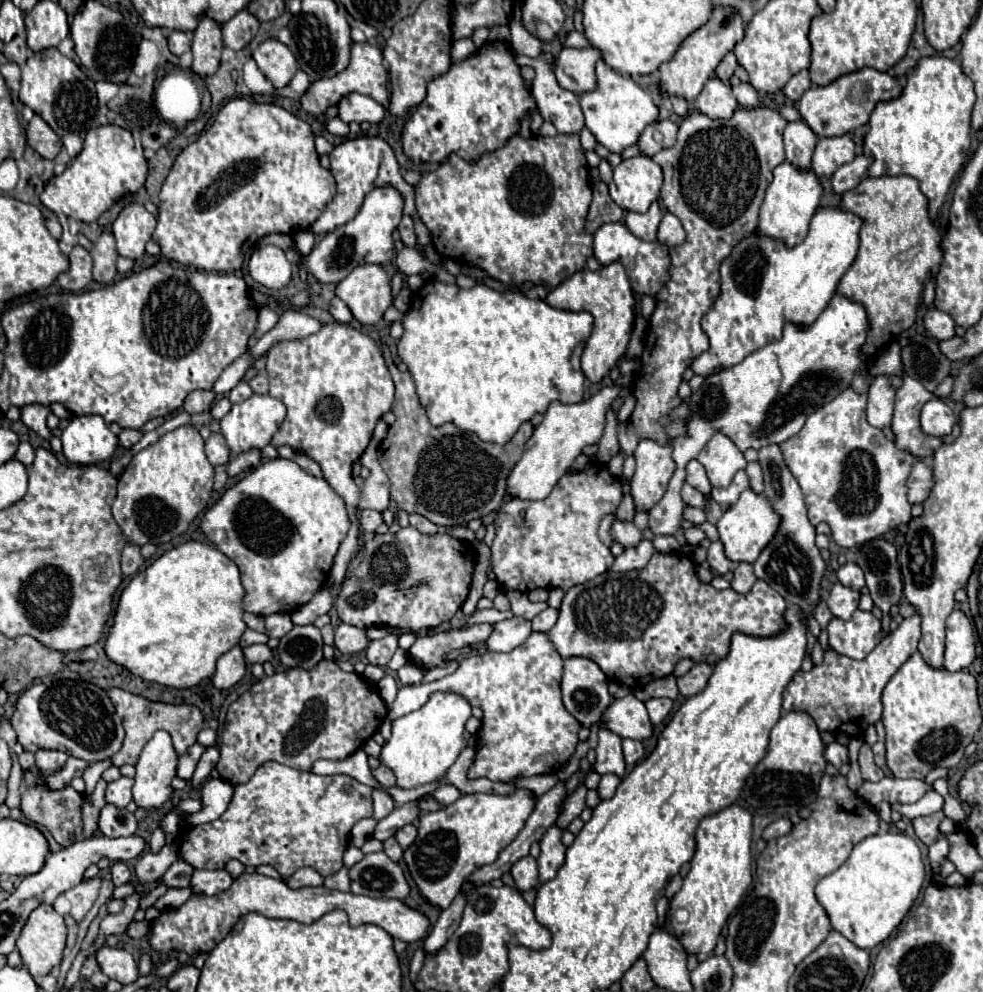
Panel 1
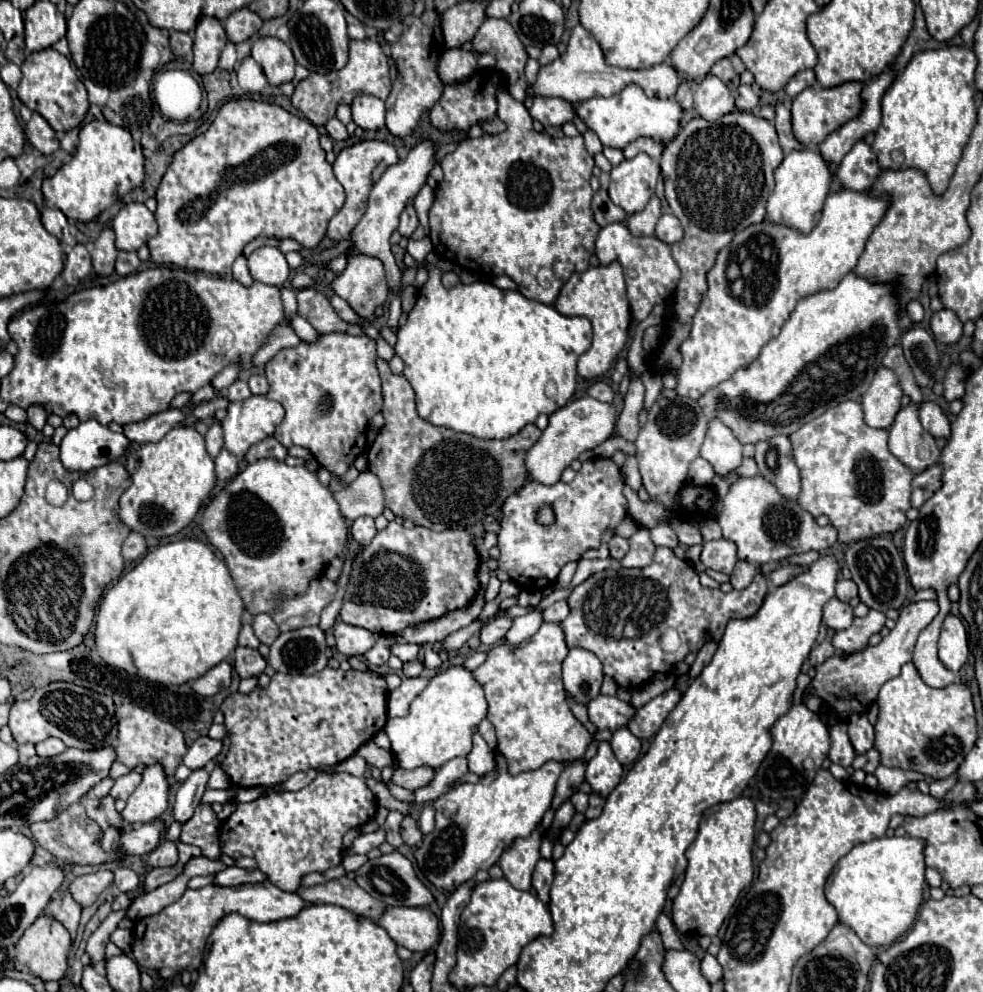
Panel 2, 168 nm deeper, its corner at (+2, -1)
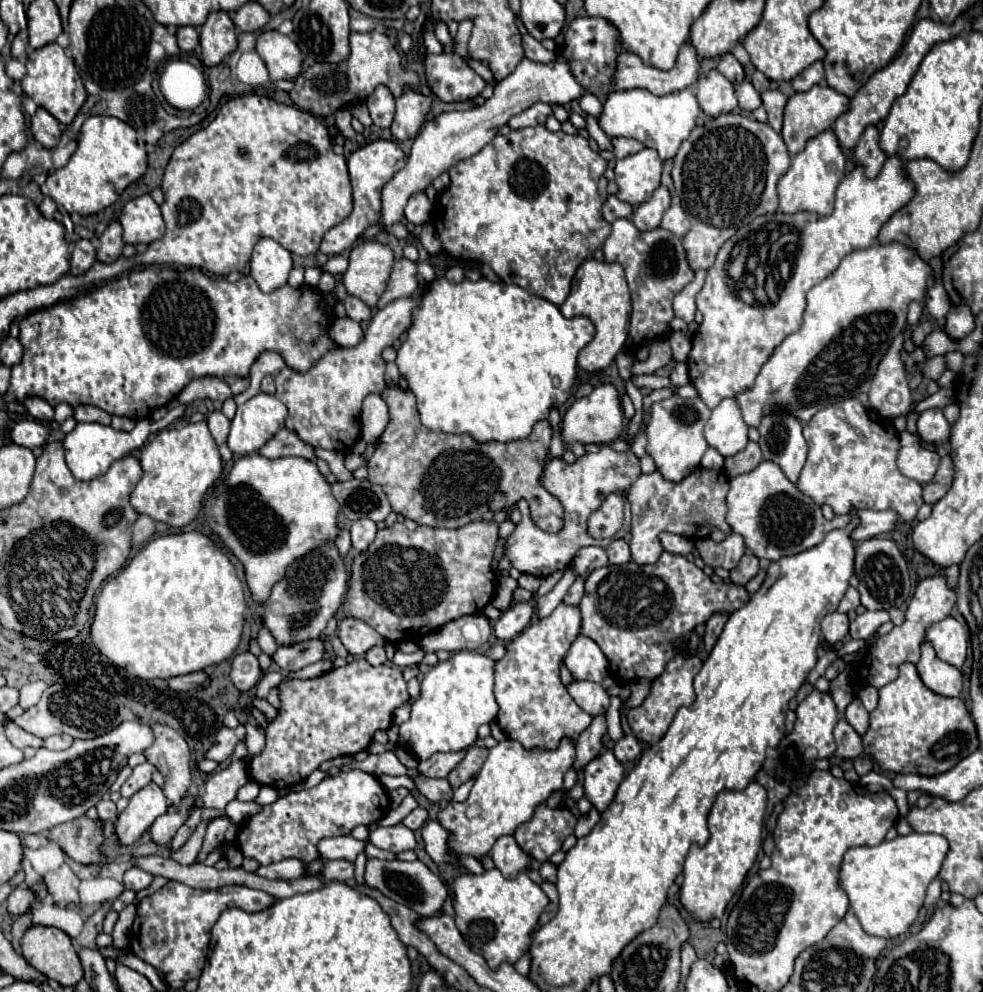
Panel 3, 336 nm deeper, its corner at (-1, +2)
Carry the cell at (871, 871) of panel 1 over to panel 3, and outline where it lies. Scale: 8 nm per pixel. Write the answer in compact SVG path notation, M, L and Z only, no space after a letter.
M918 832L896 836L894 840L884 840L878 846L856 846L856 848L846 850L840 864L838 884L846 892L850 900L850 908L860 920L866 934L872 934L878 938L898 938L910 930L910 926L914 924L922 908L926 888L938 876L946 852L948 852L948 840L944 836L918 834Z

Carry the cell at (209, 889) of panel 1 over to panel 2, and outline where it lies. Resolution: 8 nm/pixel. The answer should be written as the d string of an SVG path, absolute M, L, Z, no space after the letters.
M227 867L225 871L215 875L215 885L229 887L229 885L241 885L241 883L261 883L267 875L259 869L239 869L239 867Z

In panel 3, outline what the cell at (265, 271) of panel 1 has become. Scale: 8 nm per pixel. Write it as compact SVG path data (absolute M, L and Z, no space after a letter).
M262 238L250 258L250 276L262 292L272 292L286 284L292 270L292 252L272 238Z

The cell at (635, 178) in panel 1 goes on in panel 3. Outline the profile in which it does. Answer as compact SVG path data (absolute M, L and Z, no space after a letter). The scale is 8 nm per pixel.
M644 148L638 154L616 160L614 174L618 184L616 198L632 206L648 202L652 192L660 186L662 160L652 148Z

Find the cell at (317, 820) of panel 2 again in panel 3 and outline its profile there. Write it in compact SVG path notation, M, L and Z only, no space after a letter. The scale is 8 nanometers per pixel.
M348 770L336 776L326 776L318 786L302 788L298 792L288 792L286 796L280 796L274 804L262 806L258 814L250 816L248 820L240 824L236 846L246 858L252 858L262 866L268 866L286 858L302 858L302 862L314 862L314 858L322 858L318 854L318 842L322 838L350 834L350 830L358 824L370 826L372 822L378 822L380 818L384 818L388 810L390 810L390 800L382 784L372 774L366 774L362 770Z

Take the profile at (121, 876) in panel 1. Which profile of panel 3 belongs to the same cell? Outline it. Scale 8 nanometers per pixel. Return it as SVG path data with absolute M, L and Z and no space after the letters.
M134 866L134 868L124 872L124 886L132 892L140 892L142 888L146 888L152 882L152 878L154 878L152 874L148 874L148 872Z

